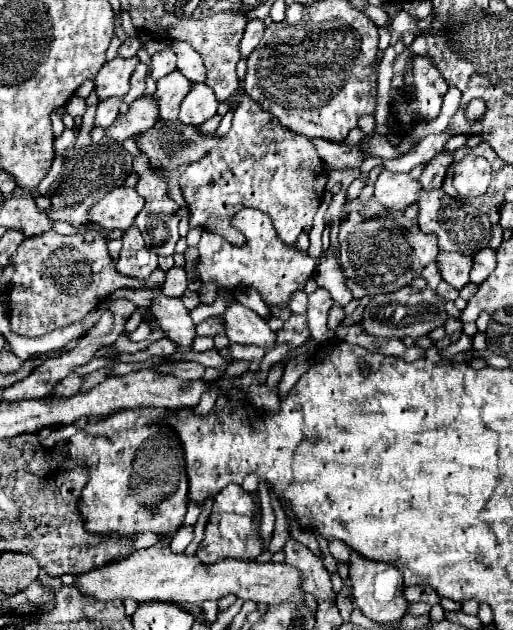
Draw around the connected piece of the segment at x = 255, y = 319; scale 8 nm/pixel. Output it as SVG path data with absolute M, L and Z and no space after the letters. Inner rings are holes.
M234 301L228 305L226 313L222 315L222 323L226 327L226 337L232 343L248 343L260 345L262 349L276 347L276 333L268 327L266 319L256 315L252 309L244 307L242 303Z

